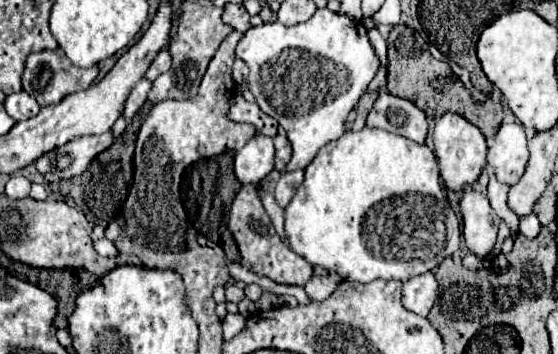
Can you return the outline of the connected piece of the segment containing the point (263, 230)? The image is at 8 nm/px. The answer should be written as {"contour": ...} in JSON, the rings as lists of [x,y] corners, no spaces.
{"contour":[[[243,185],[237,197],[233,199],[231,205],[231,215],[229,215],[229,231],[233,233],[239,253],[241,253],[241,265],[249,271],[253,271],[259,277],[269,277],[275,283],[285,283],[285,285],[305,285],[311,275],[313,275],[313,265],[307,263],[301,255],[293,253],[275,233],[269,215],[265,213],[261,199],[257,195],[255,185]]]}

